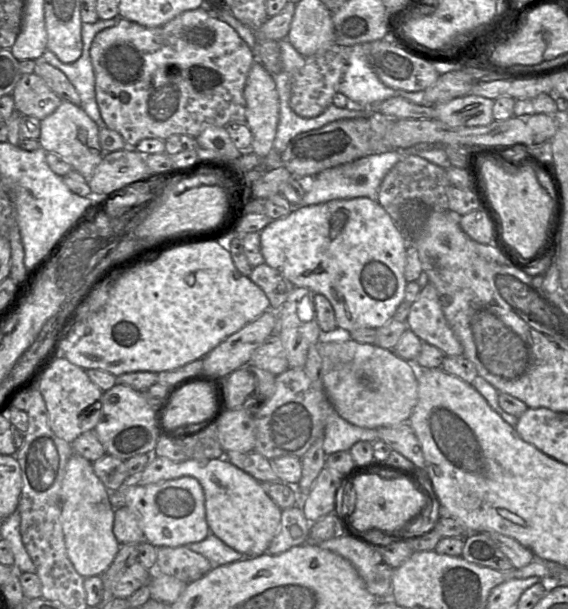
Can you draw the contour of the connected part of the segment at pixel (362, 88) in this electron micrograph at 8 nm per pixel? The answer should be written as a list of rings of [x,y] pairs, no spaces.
[[[370,42],[337,46],[338,53],[347,64],[347,71],[342,77],[338,92],[347,96],[351,104],[362,107],[371,107],[374,103],[396,96],[425,106],[425,91],[392,89],[380,81],[368,63],[370,48]]]

